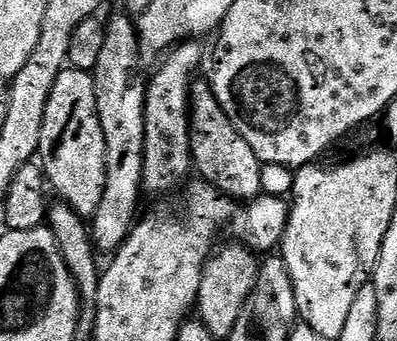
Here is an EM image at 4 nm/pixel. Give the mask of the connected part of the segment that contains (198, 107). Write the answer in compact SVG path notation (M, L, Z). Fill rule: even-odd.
M202 77L195 78L190 85L190 157L193 170L199 171L205 182L230 199L249 201L262 194L260 173L263 164L256 153L252 153L252 145L236 133L236 125L228 121L228 113L220 109L216 93Z

